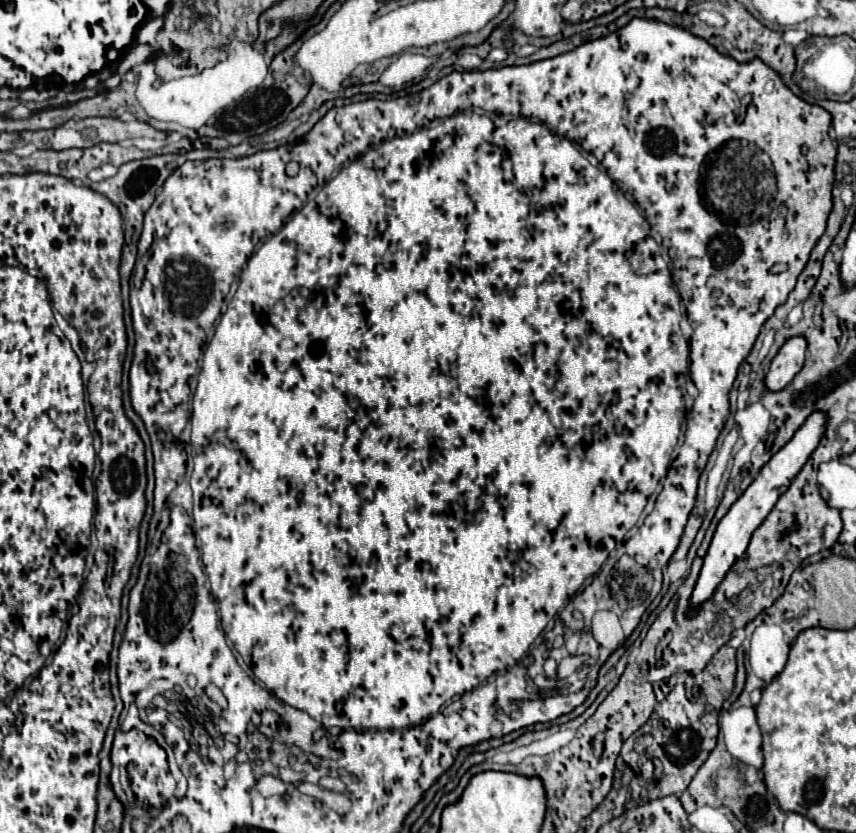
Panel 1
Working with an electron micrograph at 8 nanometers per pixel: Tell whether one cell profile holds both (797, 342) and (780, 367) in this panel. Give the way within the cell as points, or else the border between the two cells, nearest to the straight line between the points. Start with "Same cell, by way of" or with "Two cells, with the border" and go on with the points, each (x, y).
Same cell, by way of (791, 359)

